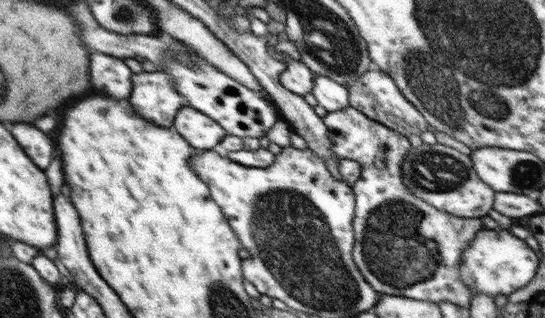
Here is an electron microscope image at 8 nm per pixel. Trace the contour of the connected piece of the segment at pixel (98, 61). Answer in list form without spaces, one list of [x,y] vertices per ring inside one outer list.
[[[91,52],[89,54],[91,64],[89,64],[90,82],[93,84],[95,92],[109,94],[111,98],[130,98],[133,91],[131,70],[125,62],[101,52]]]

